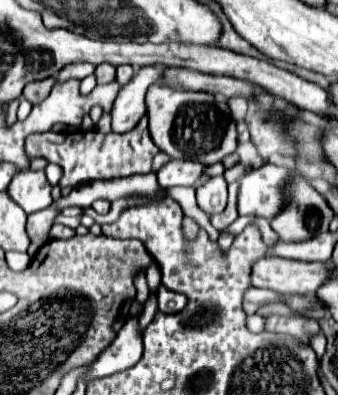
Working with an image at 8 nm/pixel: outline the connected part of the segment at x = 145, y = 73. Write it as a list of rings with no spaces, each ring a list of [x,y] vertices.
[[[145,66],[141,70],[137,70],[137,74],[131,78],[131,82],[127,82],[125,86],[121,86],[115,104],[113,104],[113,132],[129,132],[133,130],[133,126],[137,126],[137,122],[143,118],[145,114],[145,94],[147,88],[161,82],[163,74],[159,68],[155,66]]]

